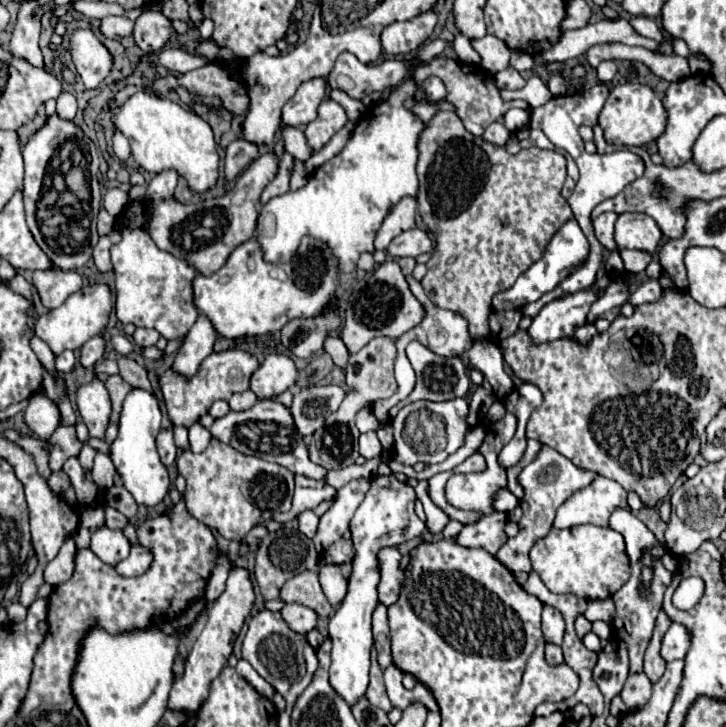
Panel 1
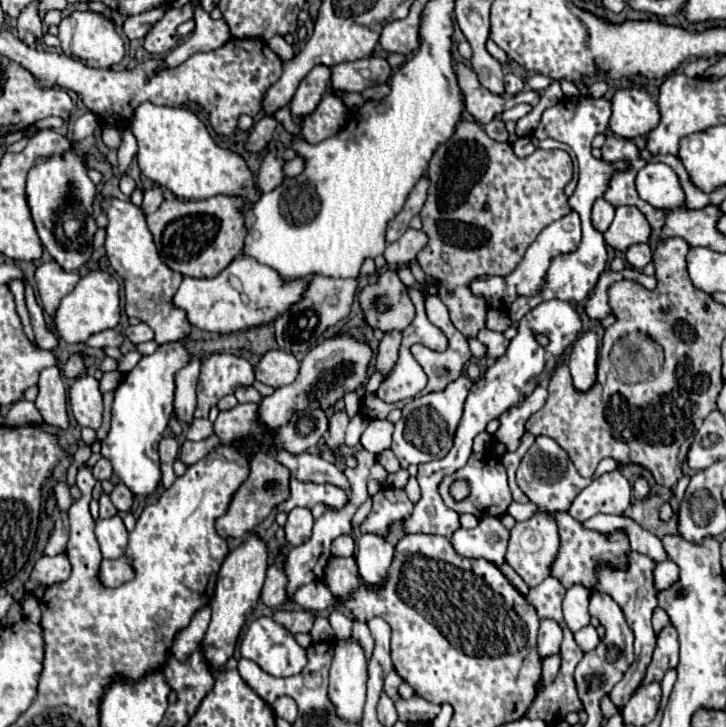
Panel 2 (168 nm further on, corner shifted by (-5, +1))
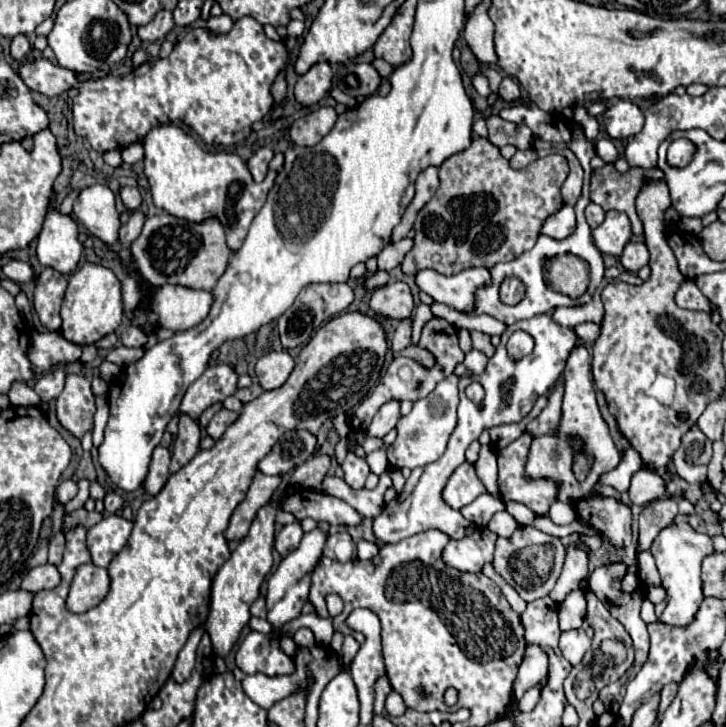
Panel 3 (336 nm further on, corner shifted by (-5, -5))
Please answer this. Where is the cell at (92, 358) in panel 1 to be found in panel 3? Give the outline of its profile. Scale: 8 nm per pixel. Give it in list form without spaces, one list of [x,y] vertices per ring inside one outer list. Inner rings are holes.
[[[55,367],[37,379],[33,389],[43,401],[53,401],[65,387],[65,377],[67,377],[67,371],[63,367]]]

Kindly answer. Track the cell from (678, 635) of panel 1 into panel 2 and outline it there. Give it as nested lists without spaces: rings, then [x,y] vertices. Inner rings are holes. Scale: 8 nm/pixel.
[[[667,625],[657,635],[657,645],[655,645],[655,651],[653,651],[653,659],[651,659],[649,667],[645,669],[641,685],[659,683],[669,669],[677,667],[677,661],[679,661],[677,655],[679,655],[677,631],[675,631],[673,625]]]

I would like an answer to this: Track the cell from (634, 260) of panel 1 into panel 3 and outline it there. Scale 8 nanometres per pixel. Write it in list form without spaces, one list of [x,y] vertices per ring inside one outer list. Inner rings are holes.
[[[631,241],[623,255],[621,255],[621,263],[627,271],[631,273],[637,273],[641,267],[645,267],[649,263],[649,251],[645,247],[645,243],[639,243],[639,241]]]

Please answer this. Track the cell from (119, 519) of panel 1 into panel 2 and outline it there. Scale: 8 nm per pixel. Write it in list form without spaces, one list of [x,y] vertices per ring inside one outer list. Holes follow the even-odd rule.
[[[101,495],[101,499],[99,499],[99,519],[107,519],[107,517],[113,517],[117,513],[117,509],[113,507],[113,503],[111,503],[111,499],[109,499],[109,495]]]

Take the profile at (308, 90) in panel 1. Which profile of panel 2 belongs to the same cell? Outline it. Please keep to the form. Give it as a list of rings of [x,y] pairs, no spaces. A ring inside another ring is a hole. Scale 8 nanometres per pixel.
[[[315,65],[295,91],[289,103],[291,113],[299,117],[309,115],[309,111],[313,111],[313,107],[317,107],[317,103],[321,101],[329,81],[331,81],[331,69],[327,65]]]

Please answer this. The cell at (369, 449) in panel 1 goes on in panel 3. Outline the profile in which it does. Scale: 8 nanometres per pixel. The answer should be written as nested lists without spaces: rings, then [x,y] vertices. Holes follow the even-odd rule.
[[[389,401],[385,403],[379,413],[375,415],[375,419],[371,421],[369,429],[365,431],[367,437],[377,437],[383,439],[391,429],[395,429],[395,423],[399,419],[399,401]]]

